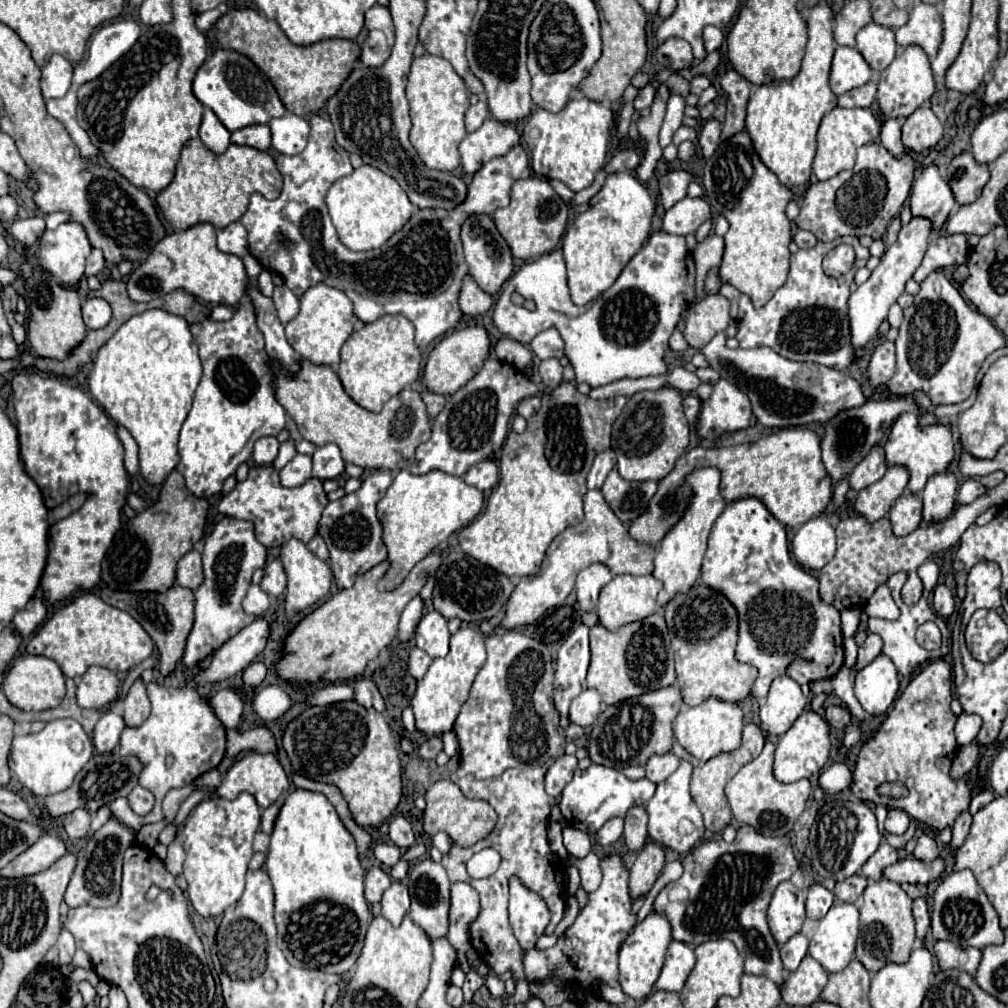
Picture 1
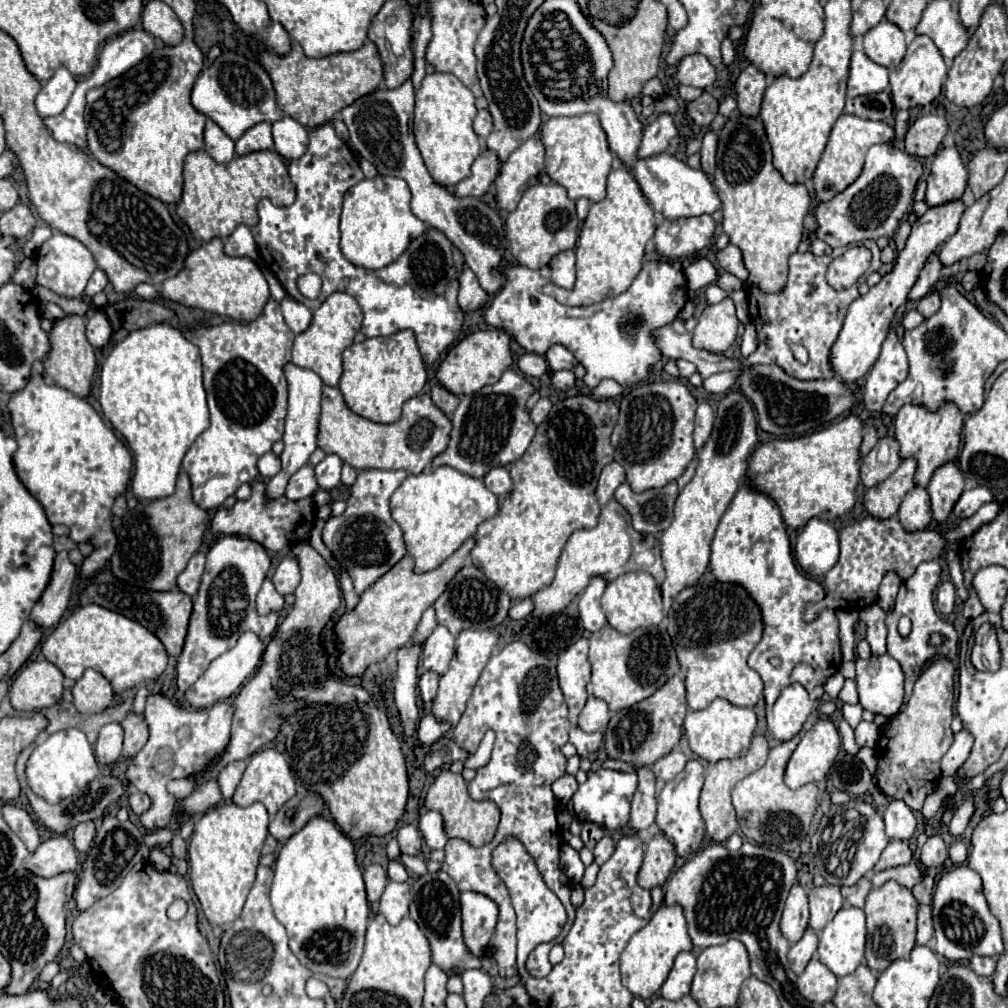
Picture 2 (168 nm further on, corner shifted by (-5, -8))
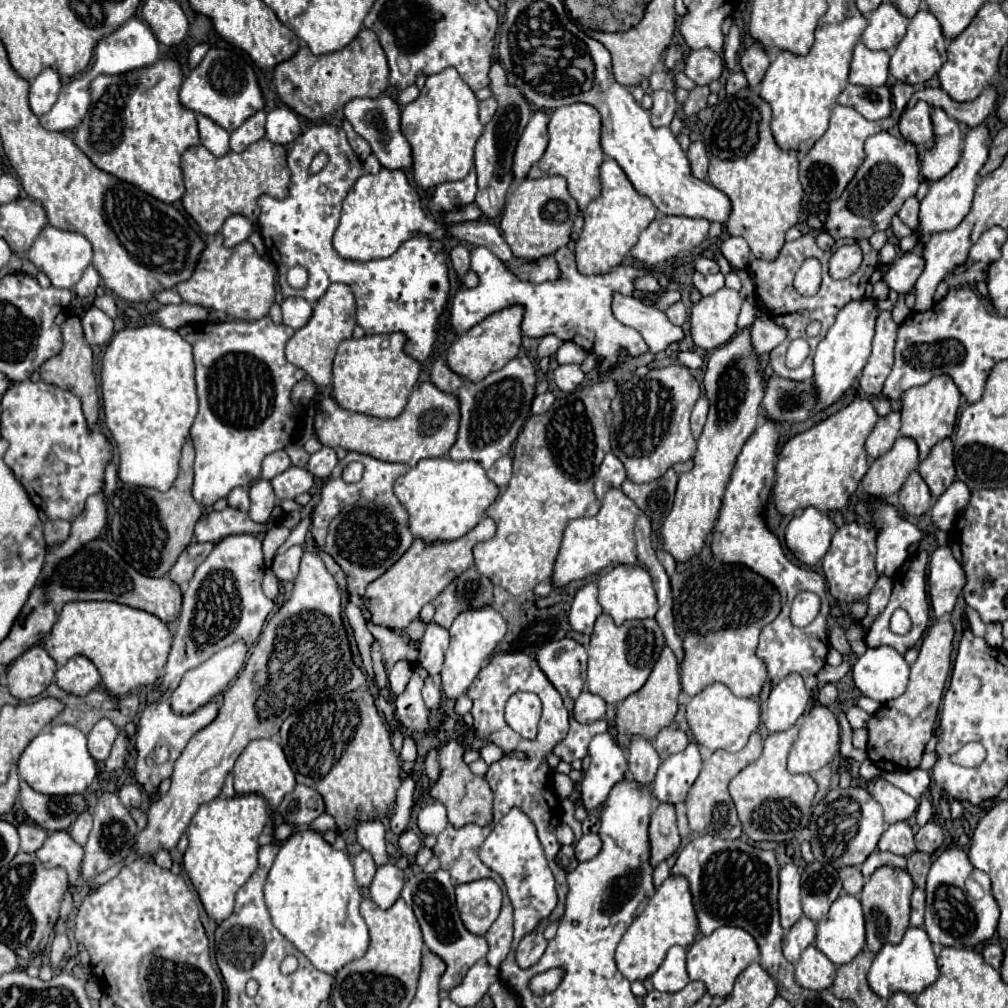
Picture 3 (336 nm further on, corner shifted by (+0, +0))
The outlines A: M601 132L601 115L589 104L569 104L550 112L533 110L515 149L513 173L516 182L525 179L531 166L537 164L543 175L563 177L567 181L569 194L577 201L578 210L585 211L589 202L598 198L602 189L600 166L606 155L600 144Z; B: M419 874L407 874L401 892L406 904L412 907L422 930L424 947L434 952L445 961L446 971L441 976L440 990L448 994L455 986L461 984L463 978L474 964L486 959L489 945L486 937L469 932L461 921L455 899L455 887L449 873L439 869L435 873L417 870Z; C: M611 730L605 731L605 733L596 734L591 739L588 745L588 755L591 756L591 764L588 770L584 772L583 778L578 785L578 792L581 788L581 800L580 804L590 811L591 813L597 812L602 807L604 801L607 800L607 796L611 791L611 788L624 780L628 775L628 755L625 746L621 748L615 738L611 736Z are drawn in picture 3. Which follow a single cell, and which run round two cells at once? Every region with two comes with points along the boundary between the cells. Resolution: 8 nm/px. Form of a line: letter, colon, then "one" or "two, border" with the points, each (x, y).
A: two, border (549, 112), (547, 144), (536, 163)
B: one
C: one

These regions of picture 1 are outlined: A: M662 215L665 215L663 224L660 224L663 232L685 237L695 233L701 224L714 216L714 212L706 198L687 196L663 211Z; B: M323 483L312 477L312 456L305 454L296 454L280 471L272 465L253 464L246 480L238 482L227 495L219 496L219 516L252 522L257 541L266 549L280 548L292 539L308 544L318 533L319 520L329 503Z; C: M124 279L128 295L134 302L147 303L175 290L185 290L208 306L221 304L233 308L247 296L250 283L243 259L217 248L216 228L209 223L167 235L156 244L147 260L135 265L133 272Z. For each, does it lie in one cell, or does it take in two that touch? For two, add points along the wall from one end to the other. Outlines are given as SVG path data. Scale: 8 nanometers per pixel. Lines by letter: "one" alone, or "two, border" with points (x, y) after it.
A: one
B: two, border (280, 471), (280, 483), (286, 487), (301, 485), (312, 477)
C: one

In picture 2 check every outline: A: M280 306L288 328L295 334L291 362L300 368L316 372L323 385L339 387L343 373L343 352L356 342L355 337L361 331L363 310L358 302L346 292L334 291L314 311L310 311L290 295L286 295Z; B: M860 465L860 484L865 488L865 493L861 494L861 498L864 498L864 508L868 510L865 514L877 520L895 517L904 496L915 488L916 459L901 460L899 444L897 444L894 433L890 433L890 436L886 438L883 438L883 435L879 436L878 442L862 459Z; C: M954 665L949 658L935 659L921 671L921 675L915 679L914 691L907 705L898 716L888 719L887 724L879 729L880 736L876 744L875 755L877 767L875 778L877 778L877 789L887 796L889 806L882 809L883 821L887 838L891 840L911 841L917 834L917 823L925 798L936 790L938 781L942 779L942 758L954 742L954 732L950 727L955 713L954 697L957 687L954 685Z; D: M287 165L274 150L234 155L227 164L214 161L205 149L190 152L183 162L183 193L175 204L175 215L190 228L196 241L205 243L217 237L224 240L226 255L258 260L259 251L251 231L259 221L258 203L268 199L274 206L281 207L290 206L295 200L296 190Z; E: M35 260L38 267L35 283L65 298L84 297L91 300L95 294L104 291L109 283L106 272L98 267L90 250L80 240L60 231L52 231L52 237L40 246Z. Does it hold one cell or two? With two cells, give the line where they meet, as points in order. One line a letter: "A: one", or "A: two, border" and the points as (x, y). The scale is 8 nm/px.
A: two, border (313, 311), (309, 324), (295, 335)
B: two, border (901, 460), (897, 468), (889, 476), (880, 483), (865, 489)
C: two, border (889, 799), (903, 801), (917, 814)
D: two, border (250, 228), (240, 223), (223, 239)
E: two, border (97, 266), (83, 289), (83, 296)

